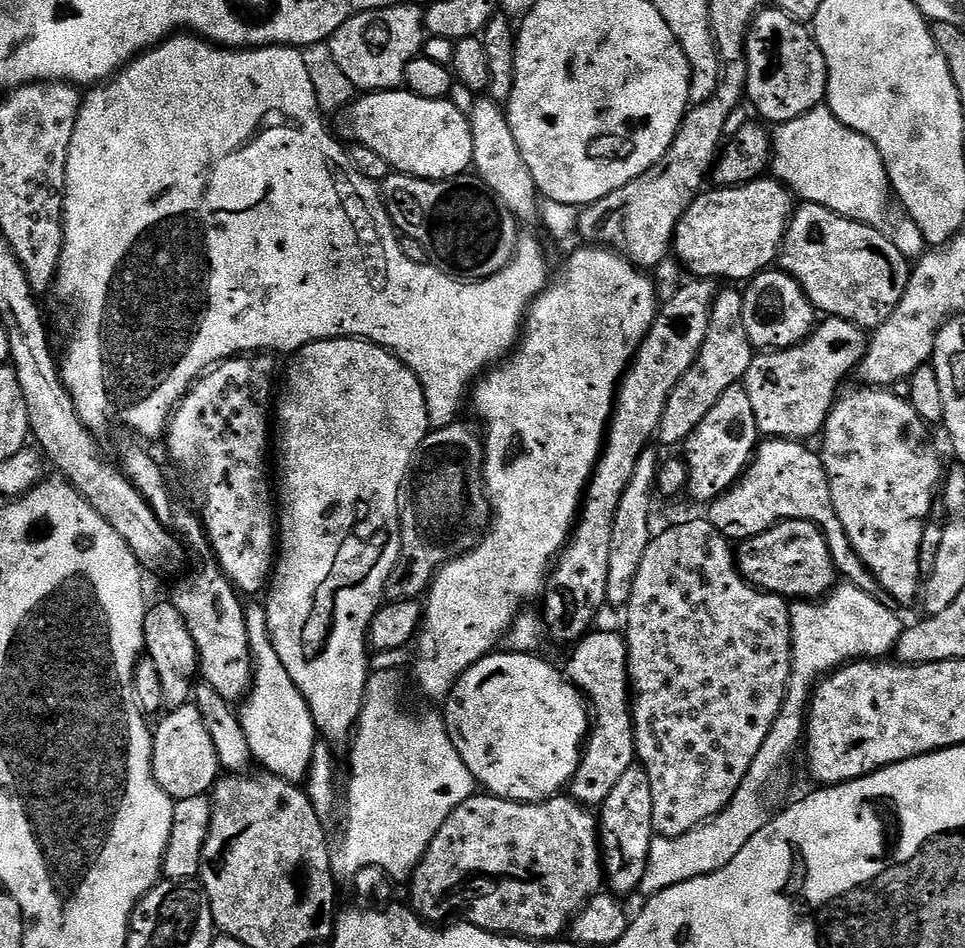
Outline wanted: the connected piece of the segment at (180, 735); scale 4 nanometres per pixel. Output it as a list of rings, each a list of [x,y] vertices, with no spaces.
[[[189,702],[181,708],[165,711],[160,718],[160,725],[155,725],[152,733],[152,774],[158,786],[167,796],[171,796],[173,801],[208,796],[215,788],[217,780],[221,779],[222,769],[218,754],[204,729],[204,723],[200,721],[200,713],[197,712],[195,703]]]

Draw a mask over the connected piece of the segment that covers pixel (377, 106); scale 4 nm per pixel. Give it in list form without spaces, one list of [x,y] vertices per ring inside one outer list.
[[[405,88],[367,92],[358,98],[350,110],[348,120],[352,138],[355,143],[377,151],[395,173],[420,177],[423,180],[449,180],[469,171],[473,160],[473,136],[469,130],[467,115],[452,104],[451,99],[422,98]]]

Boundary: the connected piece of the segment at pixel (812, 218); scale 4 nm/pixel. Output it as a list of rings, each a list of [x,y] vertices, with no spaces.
[[[807,202],[801,203],[788,221],[778,264],[800,283],[817,313],[854,322],[854,326],[865,330],[882,327],[894,314],[894,306],[906,294],[910,275],[909,257],[894,246],[891,235],[831,212],[826,206]]]

